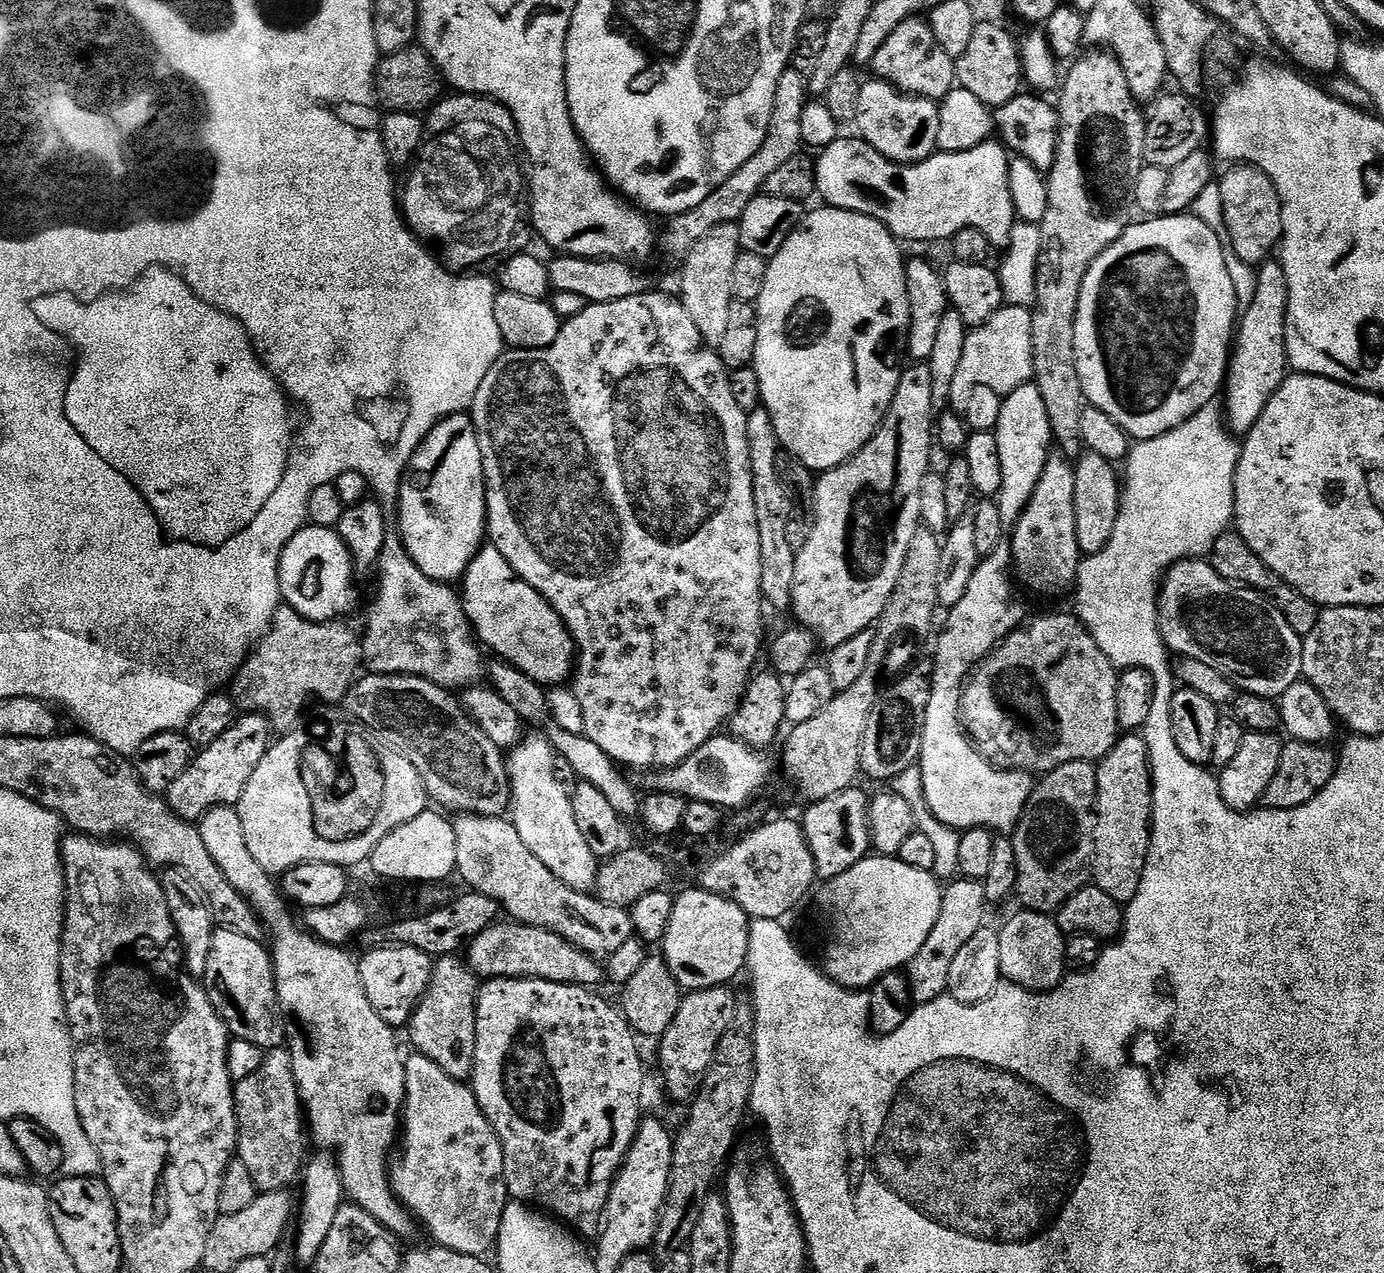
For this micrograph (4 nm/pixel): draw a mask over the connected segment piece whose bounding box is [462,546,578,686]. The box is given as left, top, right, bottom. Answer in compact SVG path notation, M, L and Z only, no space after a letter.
M491 546L481 547L480 552L470 562L468 571L462 577L462 599L464 609L472 622L472 627L481 645L493 648L499 659L508 661L518 670L522 670L530 678L545 686L560 686L565 683L564 679L571 677L574 672L574 661L578 655L576 645L572 642L572 635L562 622L562 618L534 590L521 576L502 558L497 548Z

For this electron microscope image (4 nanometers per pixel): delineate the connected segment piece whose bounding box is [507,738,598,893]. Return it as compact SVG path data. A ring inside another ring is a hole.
M528 738L511 749L507 757L508 777L512 780L510 819L518 834L522 834L522 842L530 846L530 854L535 854L566 886L591 893L596 886L598 861L586 838L582 838L578 822L574 822L572 798L562 790L554 770L556 757L547 738Z

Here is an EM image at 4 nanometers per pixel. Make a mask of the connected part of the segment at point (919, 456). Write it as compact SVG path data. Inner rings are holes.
M909 363L900 373L898 390L894 394L892 404L888 407L887 412L885 412L879 428L876 429L876 433L845 464L839 464L839 466L831 468L828 472L819 473L816 482L816 511L812 518L812 533L806 542L806 546L802 546L802 550L796 553L794 598L792 599L790 612L791 615L796 615L795 623L811 630L823 647L825 644L825 649L831 650L842 646L842 642L846 642L858 634L869 631L879 621L882 610L886 610L886 602L890 602L890 594L894 594L894 586L898 586L898 574L902 574L902 562L906 562L906 550L910 546L914 534L922 527L920 518L920 511L922 510L922 478L930 470L931 464L928 463L932 460L932 432L934 436L932 405L933 383L931 382L930 370L927 363Z

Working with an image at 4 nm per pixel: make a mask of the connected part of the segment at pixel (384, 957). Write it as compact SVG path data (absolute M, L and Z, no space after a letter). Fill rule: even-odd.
M376 946L368 950L364 957L361 955L358 963L362 986L366 986L366 998L370 998L370 1006L378 1010L378 1018L382 1018L382 1022L386 1022L391 1028L403 1029L430 986L433 957L413 948Z

